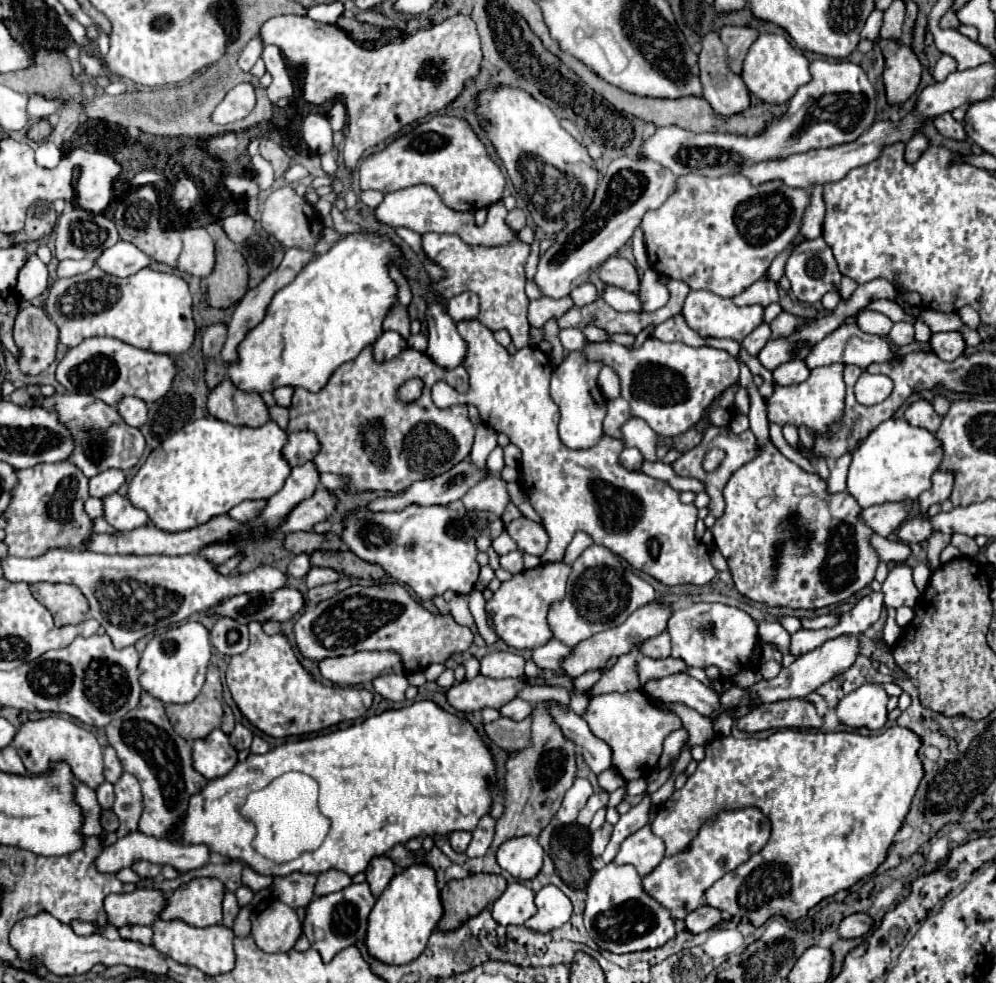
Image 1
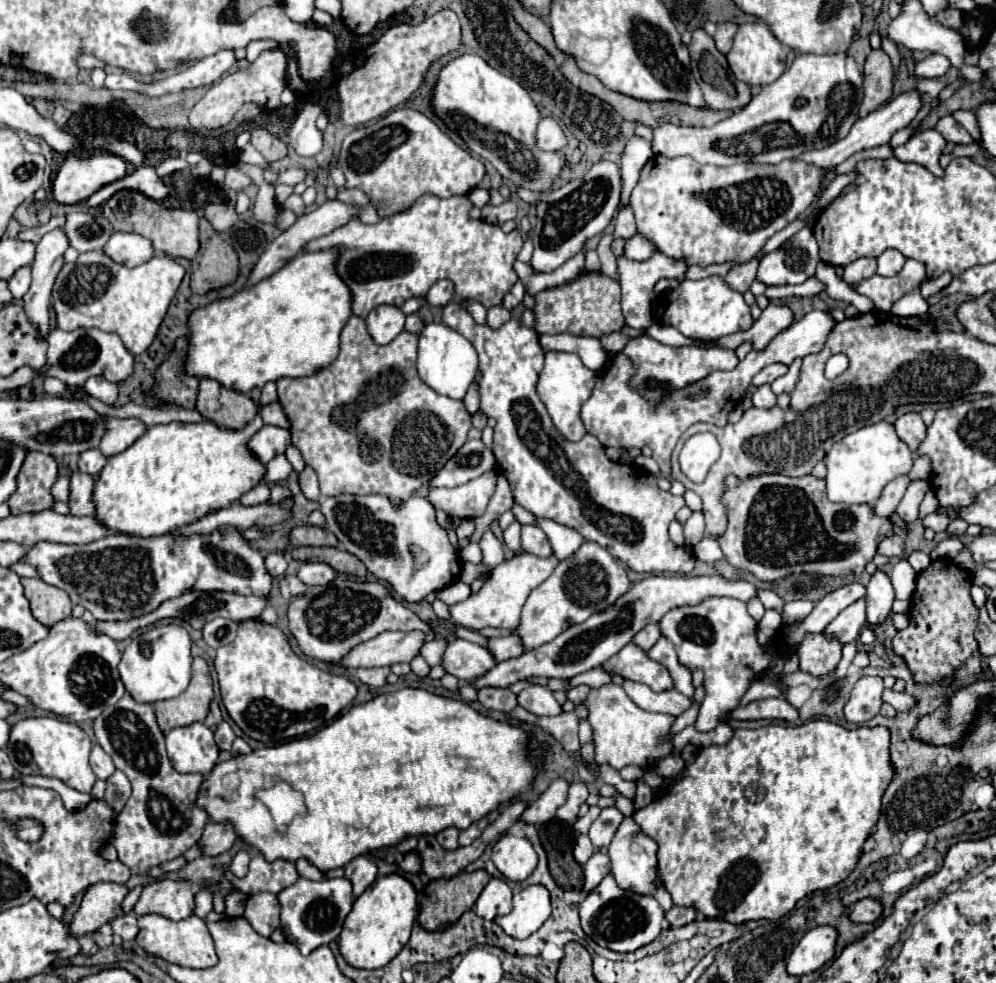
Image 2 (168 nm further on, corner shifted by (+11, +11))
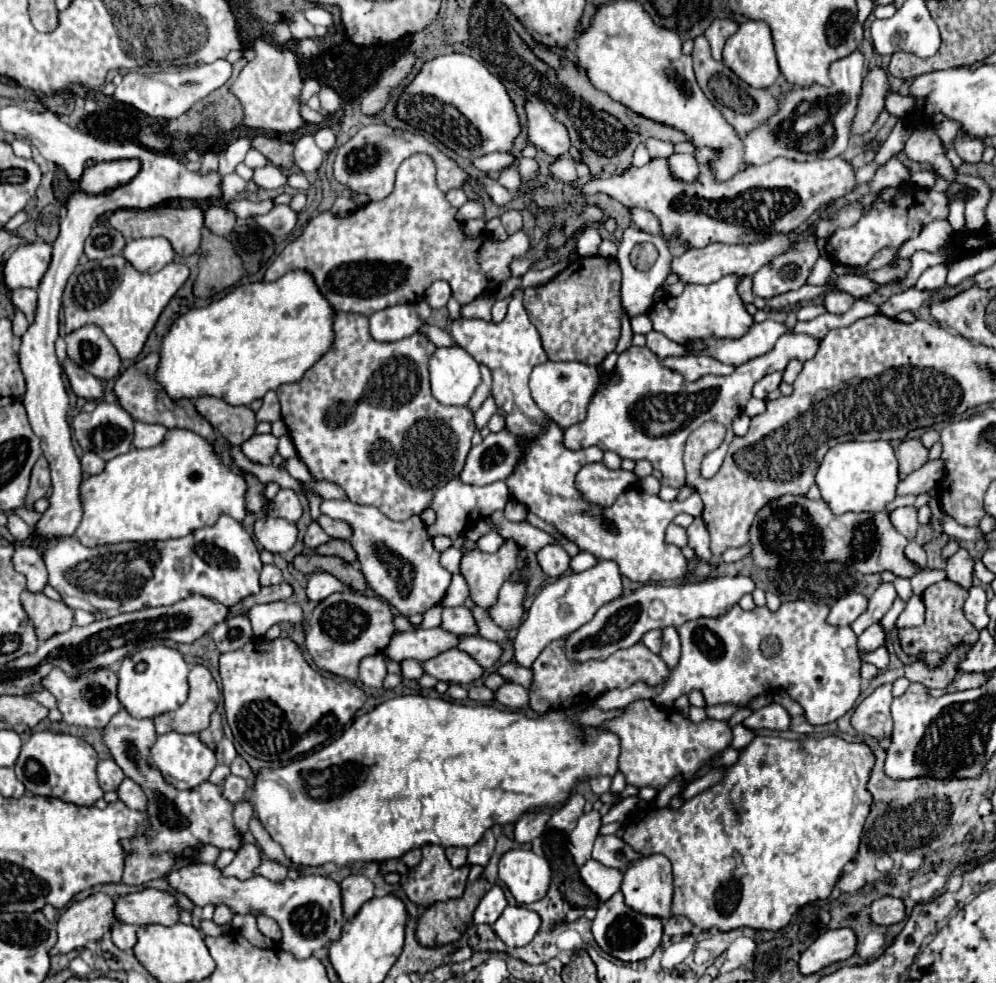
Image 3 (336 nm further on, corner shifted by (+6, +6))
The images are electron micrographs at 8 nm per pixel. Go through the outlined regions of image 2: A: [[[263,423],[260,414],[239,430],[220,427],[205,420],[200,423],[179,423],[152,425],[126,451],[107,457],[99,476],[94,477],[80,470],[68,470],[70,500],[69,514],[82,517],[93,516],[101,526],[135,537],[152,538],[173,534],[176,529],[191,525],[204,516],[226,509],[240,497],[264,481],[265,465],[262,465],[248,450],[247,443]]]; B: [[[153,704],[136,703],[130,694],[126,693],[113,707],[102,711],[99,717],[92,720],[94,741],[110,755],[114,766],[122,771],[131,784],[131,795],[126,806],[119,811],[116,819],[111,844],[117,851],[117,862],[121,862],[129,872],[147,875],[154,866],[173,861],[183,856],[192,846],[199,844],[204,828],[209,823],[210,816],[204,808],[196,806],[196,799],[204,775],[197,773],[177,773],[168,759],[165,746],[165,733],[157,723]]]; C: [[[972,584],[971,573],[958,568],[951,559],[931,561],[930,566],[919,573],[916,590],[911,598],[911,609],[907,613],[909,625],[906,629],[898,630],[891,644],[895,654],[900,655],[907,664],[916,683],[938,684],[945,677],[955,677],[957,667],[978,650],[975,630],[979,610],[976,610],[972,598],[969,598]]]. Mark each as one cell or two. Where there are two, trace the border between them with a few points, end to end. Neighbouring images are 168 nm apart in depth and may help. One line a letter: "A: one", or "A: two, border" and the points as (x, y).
A: two, border (95, 477), (90, 496), (93, 515)
B: one
C: one

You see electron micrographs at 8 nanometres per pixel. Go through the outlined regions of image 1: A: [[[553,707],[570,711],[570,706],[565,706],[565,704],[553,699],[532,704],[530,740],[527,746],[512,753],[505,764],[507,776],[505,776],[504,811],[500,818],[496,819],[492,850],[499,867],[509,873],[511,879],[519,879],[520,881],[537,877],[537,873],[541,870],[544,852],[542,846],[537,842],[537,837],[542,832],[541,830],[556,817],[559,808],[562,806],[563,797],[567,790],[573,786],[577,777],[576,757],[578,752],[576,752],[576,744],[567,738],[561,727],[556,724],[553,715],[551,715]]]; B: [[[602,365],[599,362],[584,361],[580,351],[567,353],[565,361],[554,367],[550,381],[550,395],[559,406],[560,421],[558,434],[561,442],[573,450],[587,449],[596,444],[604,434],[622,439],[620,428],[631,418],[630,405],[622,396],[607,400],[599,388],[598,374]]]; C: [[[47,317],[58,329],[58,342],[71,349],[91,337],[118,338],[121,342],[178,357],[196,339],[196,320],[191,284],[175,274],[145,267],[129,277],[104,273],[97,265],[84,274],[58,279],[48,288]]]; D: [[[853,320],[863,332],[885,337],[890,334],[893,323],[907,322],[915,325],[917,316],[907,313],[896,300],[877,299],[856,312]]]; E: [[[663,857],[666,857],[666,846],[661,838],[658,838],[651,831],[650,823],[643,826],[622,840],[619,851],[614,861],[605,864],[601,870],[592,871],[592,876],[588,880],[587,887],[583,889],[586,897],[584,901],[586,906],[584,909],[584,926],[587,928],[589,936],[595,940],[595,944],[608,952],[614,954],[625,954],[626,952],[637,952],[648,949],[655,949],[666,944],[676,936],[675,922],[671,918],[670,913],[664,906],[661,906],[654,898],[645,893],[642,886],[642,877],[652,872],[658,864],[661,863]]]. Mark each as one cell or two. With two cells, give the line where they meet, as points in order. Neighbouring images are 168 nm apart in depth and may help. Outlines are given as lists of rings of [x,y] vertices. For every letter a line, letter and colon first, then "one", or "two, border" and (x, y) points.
A: two, border (536, 837), (528, 833), (514, 835), (505, 839), (493, 850)
B: two, border (608, 401), (601, 425), (604, 432)
C: one
D: two, border (855, 320), (865, 309), (869, 309), (884, 313), (894, 322)
E: two, border (613, 861), (620, 864), (630, 863), (642, 876)

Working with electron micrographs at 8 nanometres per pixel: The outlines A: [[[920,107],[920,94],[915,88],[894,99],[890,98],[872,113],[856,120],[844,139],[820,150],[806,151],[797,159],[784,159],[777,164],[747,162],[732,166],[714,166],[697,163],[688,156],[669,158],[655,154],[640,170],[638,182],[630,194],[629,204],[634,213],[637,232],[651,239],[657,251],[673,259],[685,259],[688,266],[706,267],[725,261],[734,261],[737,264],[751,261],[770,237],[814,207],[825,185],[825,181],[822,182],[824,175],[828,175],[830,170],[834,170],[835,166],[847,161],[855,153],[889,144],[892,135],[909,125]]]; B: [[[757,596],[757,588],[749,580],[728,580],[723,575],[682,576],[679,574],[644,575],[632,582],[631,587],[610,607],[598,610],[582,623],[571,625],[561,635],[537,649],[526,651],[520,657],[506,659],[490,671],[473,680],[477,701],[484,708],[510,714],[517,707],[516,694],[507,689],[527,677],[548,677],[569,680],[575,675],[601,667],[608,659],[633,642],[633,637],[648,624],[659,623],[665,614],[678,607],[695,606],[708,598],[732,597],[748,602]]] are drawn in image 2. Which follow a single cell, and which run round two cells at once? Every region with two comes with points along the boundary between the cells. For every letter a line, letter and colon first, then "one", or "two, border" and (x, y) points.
A: two, border (797, 158), (815, 163), (828, 171)
B: two, border (506, 688), (482, 686), (476, 689)

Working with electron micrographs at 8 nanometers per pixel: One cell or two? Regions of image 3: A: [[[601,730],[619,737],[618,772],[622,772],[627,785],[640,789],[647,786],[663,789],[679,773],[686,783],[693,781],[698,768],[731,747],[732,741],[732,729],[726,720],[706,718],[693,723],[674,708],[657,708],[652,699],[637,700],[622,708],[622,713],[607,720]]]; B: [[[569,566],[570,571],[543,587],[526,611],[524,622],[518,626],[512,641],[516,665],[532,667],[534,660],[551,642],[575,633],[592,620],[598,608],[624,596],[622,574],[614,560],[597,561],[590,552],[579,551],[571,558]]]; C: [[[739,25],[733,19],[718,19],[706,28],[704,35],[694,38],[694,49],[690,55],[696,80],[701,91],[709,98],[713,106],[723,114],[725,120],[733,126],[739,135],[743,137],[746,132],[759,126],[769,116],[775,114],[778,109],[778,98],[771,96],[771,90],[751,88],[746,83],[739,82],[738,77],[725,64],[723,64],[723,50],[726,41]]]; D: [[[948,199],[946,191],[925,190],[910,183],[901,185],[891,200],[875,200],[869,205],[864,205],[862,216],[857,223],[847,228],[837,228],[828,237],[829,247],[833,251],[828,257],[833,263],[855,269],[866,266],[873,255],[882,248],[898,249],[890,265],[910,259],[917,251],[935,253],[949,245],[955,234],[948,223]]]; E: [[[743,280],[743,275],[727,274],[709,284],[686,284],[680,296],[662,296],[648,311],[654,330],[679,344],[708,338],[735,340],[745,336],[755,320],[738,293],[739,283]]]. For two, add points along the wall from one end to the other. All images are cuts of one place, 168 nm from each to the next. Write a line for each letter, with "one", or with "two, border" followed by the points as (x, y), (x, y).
A: one
B: two, border (598, 561), (583, 571), (570, 571)
C: two, border (704, 34), (712, 56), (722, 61)
D: two, border (947, 221), (943, 219), (931, 221), (915, 238), (907, 239), (897, 248)
E: one

